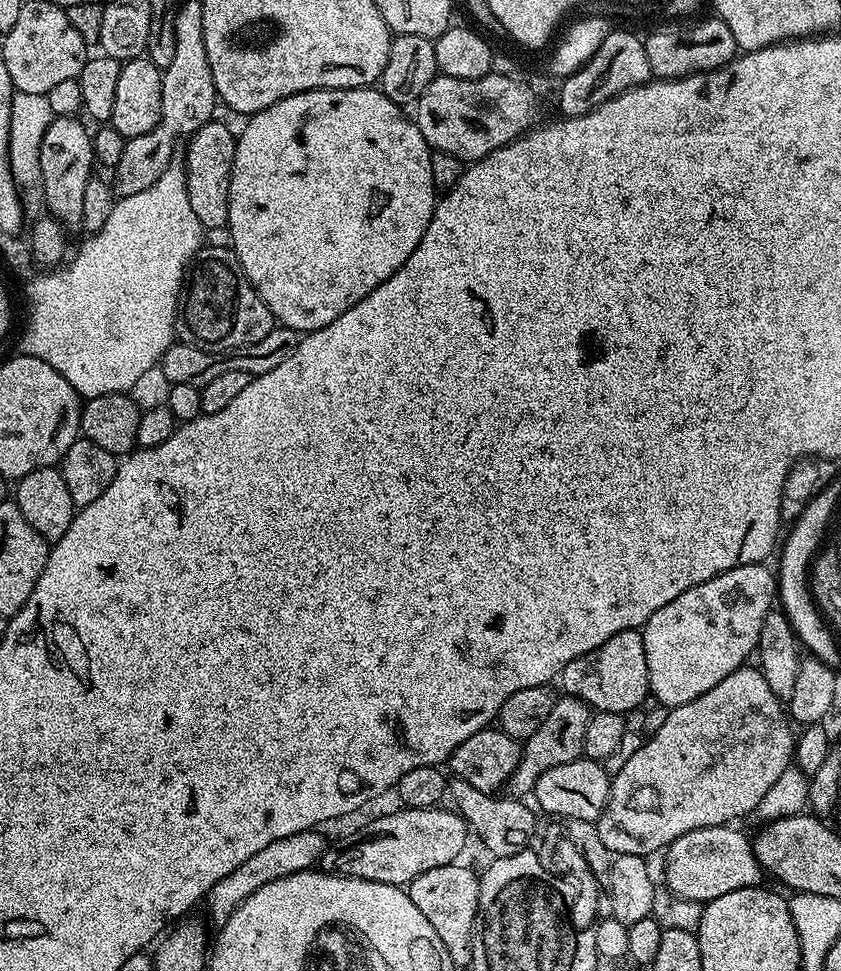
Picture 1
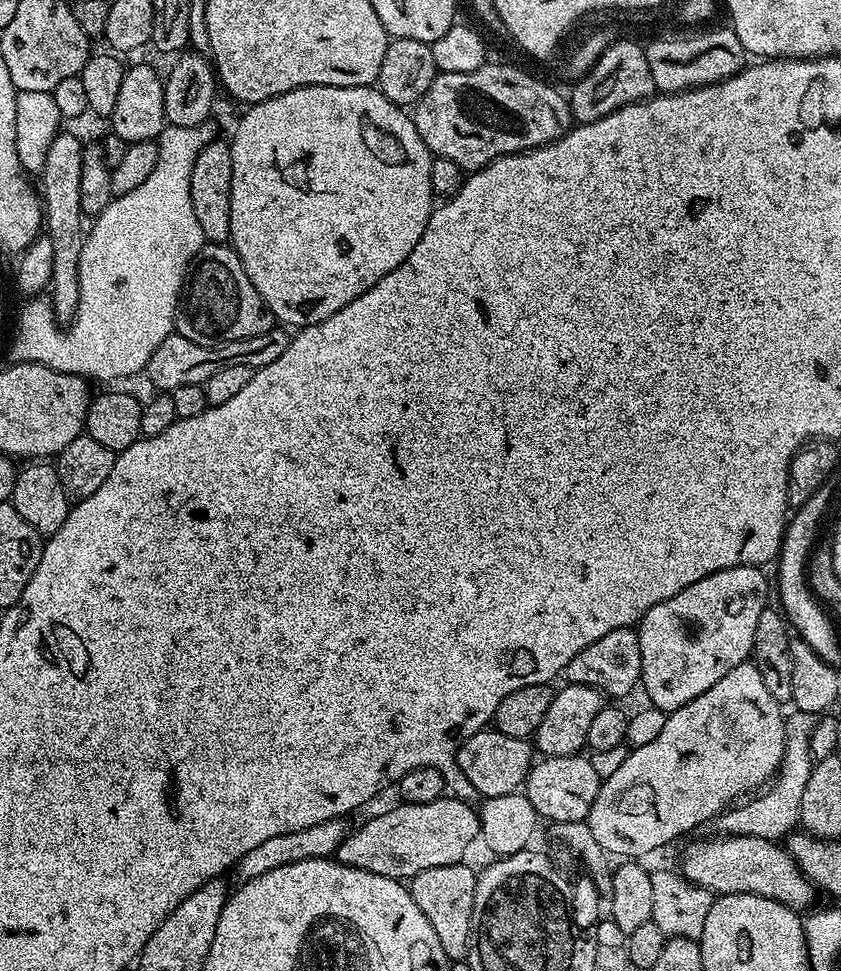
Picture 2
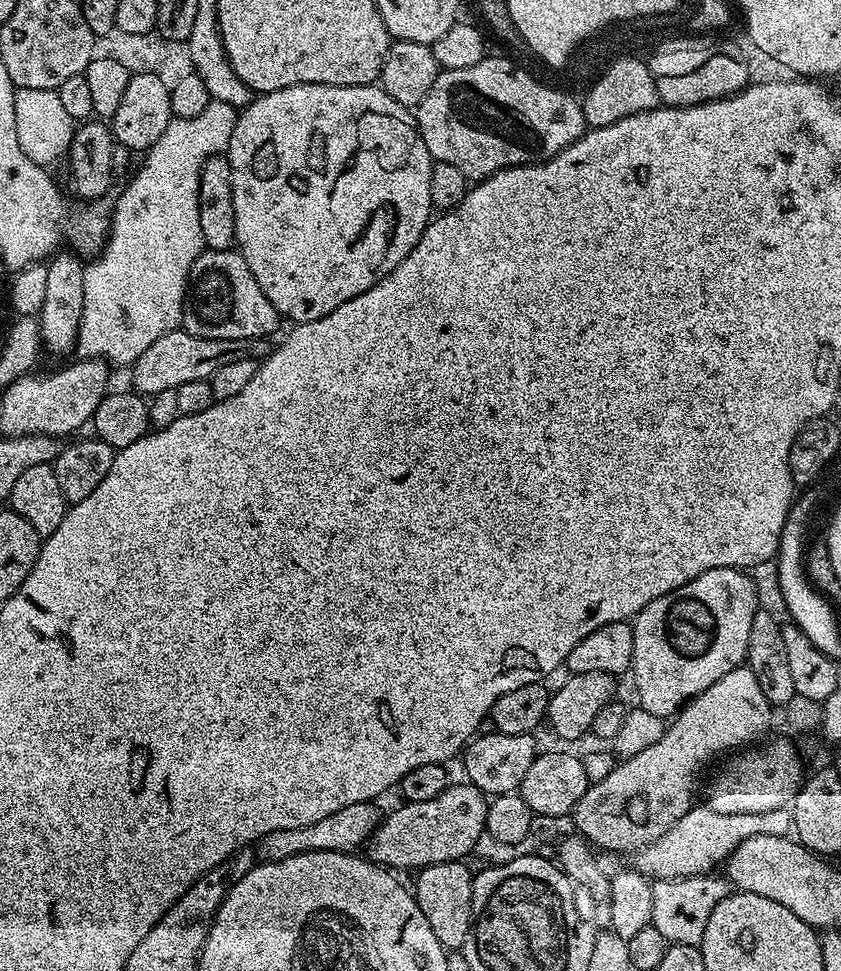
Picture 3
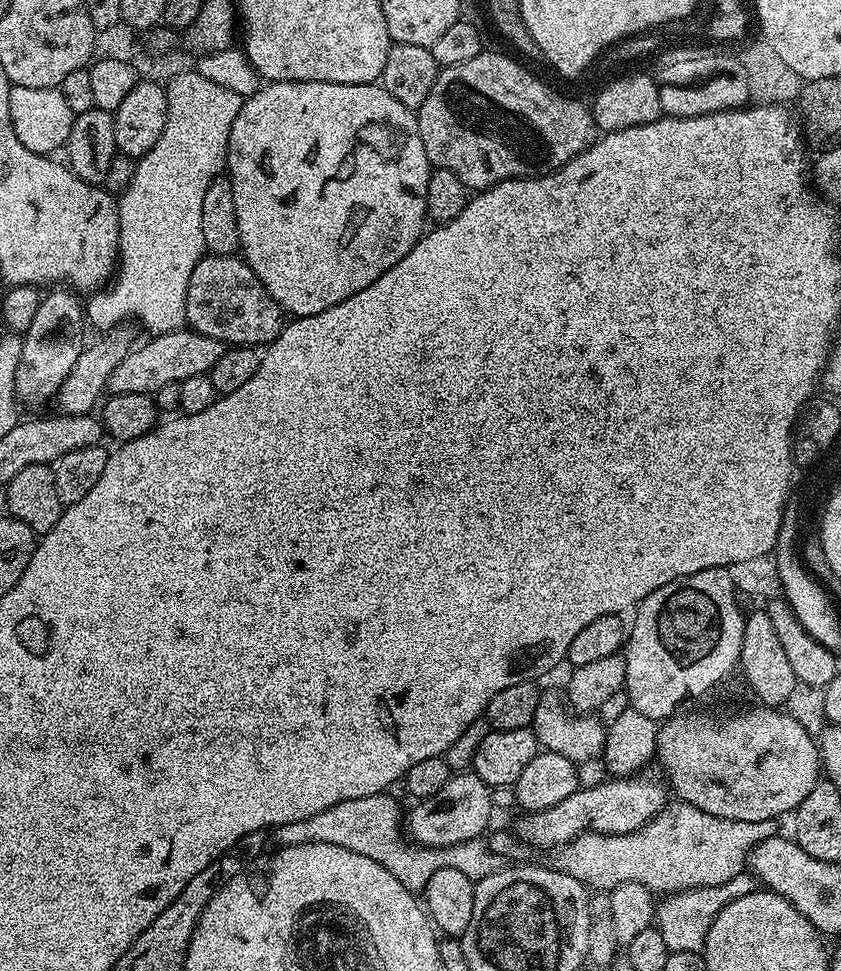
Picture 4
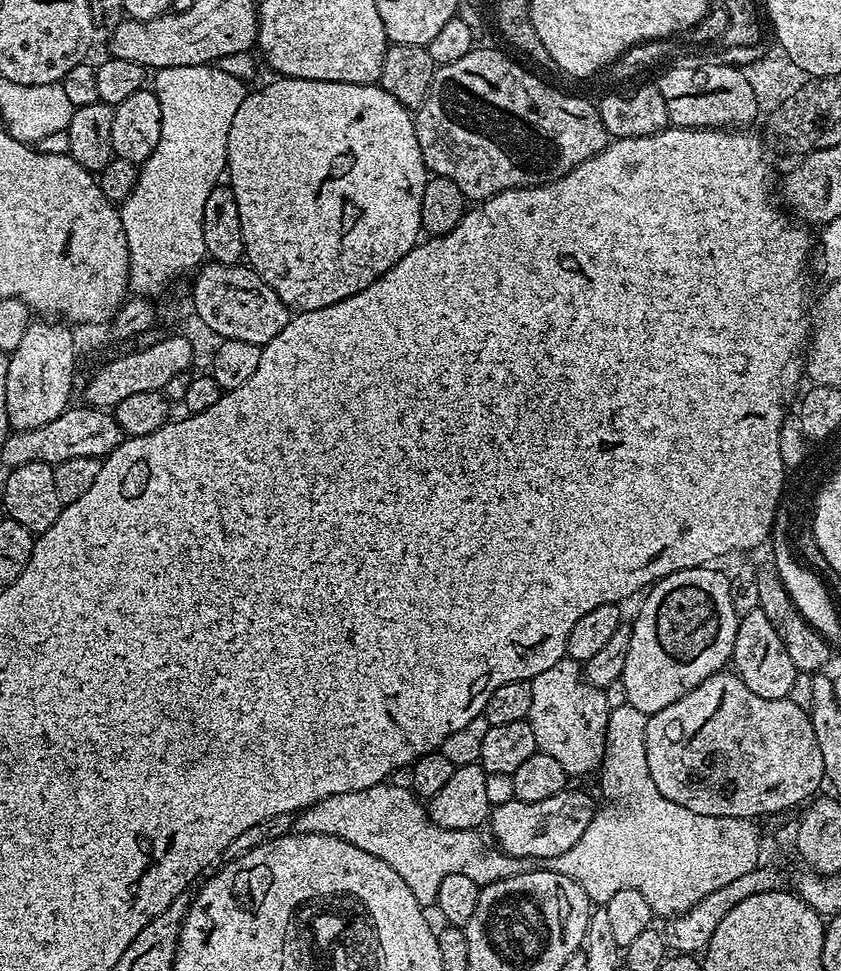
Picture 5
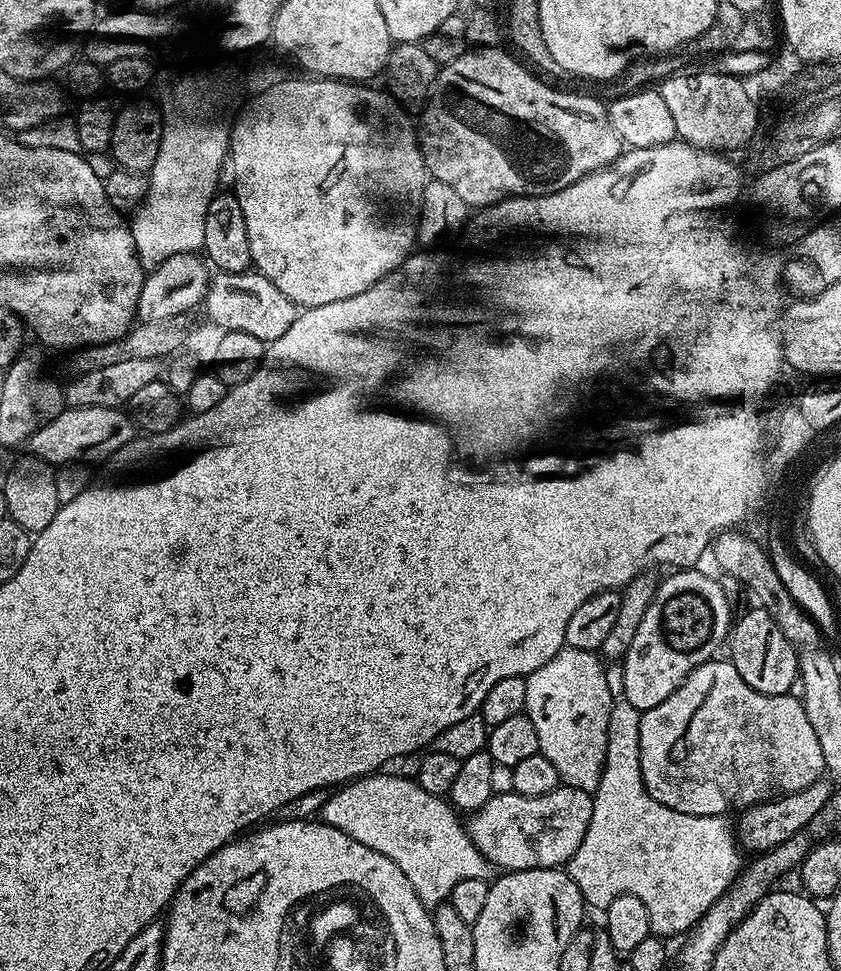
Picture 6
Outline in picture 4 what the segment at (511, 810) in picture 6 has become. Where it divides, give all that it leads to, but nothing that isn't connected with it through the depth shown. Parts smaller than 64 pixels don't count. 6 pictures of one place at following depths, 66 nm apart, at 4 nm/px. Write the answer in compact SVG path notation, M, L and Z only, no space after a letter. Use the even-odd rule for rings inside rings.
M608 778L593 789L577 788L570 798L550 806L550 810L521 815L516 824L516 832L528 844L536 848L555 849L587 832L606 835L625 835L635 831L642 824L640 818L640 792L635 779Z

